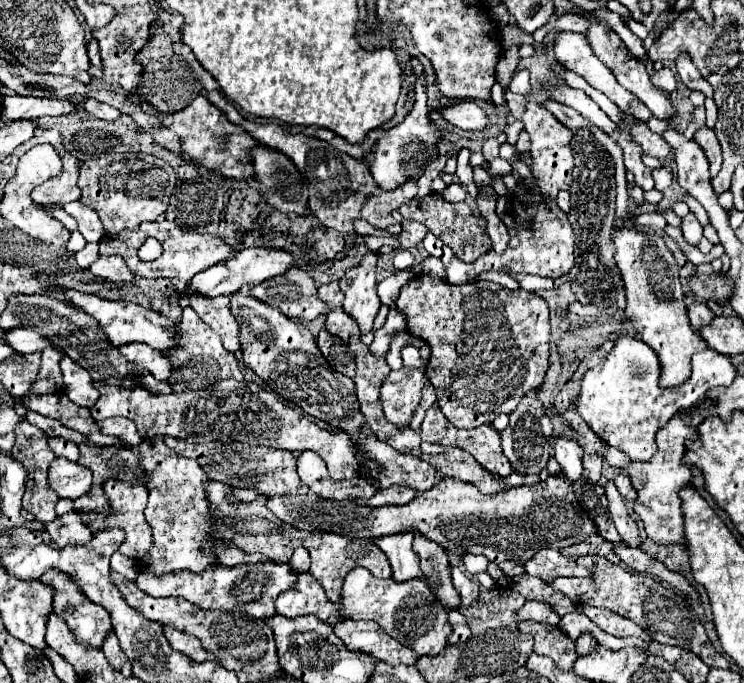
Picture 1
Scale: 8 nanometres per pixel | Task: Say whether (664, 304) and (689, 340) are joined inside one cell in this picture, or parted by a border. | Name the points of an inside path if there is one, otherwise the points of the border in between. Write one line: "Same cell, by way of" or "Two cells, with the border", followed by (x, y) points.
Same cell, by way of (667, 328)

